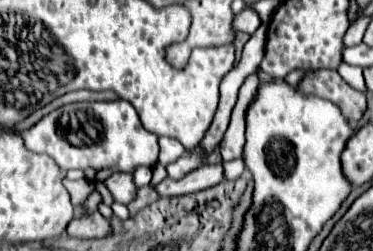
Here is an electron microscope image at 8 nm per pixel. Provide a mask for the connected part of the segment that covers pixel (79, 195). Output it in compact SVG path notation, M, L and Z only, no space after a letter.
M64 177L64 187L68 189L68 193L70 193L70 197L72 197L76 215L84 215L84 209L80 209L80 207L82 207L82 201L90 195L90 181L88 181L88 179L70 181L70 179Z

